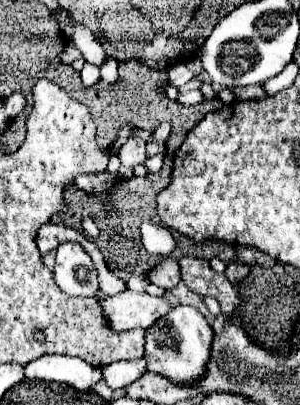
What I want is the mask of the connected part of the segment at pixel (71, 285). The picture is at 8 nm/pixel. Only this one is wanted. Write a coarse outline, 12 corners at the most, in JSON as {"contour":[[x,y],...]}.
{"contour":[[80,244],[56,248],[54,280],[68,296],[96,296],[92,258]]}

